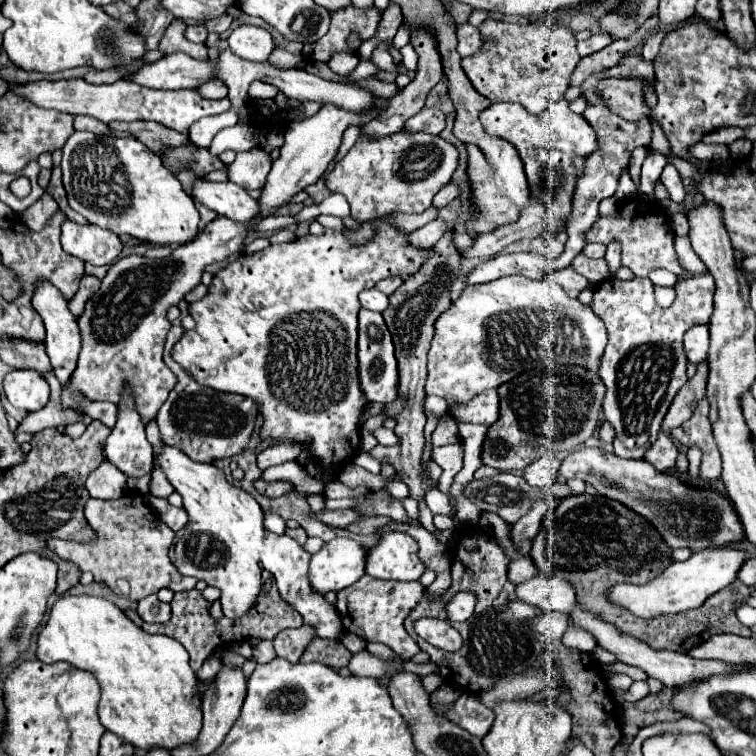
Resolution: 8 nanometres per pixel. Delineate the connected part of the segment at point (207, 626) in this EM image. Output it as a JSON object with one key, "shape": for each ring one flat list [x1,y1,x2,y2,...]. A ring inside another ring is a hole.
{"shape":[[273,582,267,594,258,596,260,600,240,618,228,618,222,616,220,620,210,616,210,602,202,596,202,592,198,590,188,590,188,592,176,592,172,598,172,618,168,624,144,624,142,628,146,632,152,634,166,634,174,640,178,640,190,654,190,666,194,672,198,672,198,668,202,666,202,662,208,658,208,654,214,648,224,648,230,642,240,642,250,638,260,638,260,640,272,640,274,634,280,632,280,628,298,628,304,624,302,616,288,604,282,600,282,596,278,594,277,587]]}

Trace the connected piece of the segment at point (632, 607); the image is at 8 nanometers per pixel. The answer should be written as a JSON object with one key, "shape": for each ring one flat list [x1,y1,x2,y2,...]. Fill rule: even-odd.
{"shape":[[738,546,706,548,700,552,694,552,684,562,672,562,672,566,668,566,658,578,654,578,652,582,644,586,616,584,610,590,610,598,618,606,628,608,632,614,640,618,652,618,652,616,670,614,670,612,684,612,690,608,698,608,700,604,704,604,708,596,732,584,738,578,738,572,744,562,746,562,746,550]]}

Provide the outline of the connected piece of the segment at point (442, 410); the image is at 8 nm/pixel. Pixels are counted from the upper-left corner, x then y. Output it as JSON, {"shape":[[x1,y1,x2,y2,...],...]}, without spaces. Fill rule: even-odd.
{"shape":[[426,396,426,400,424,400,424,414,426,414,426,416,432,414,432,416,440,418,440,416,444,416,446,412,448,412,448,406,446,406,446,402,444,402,442,398]]}

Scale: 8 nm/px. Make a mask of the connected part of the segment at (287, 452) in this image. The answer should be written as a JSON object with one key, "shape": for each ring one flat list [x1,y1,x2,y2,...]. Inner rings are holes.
{"shape":[[278,444,278,446,272,446,272,448,266,448,258,454,258,468,260,470,266,470,270,466,278,466,278,464,284,464,284,462,290,462,290,460,296,460,298,454,300,454,300,446,284,446,284,444]]}

